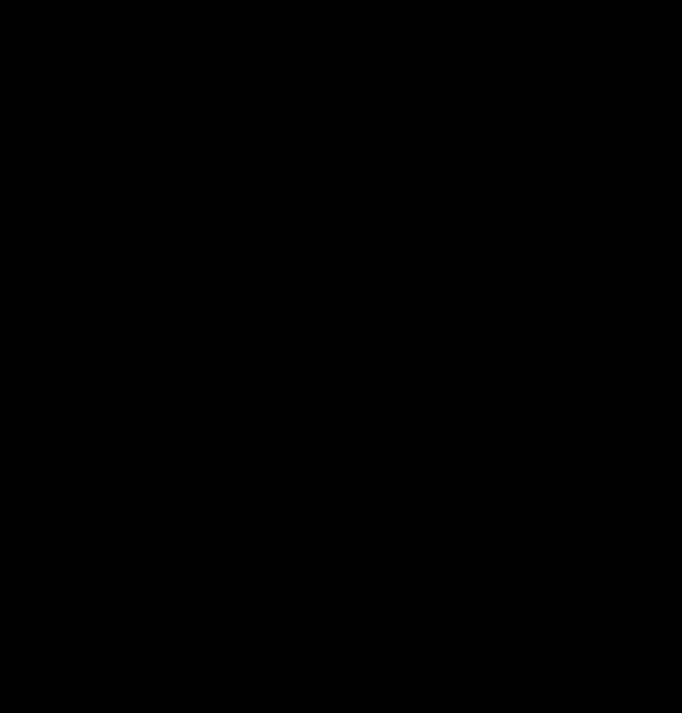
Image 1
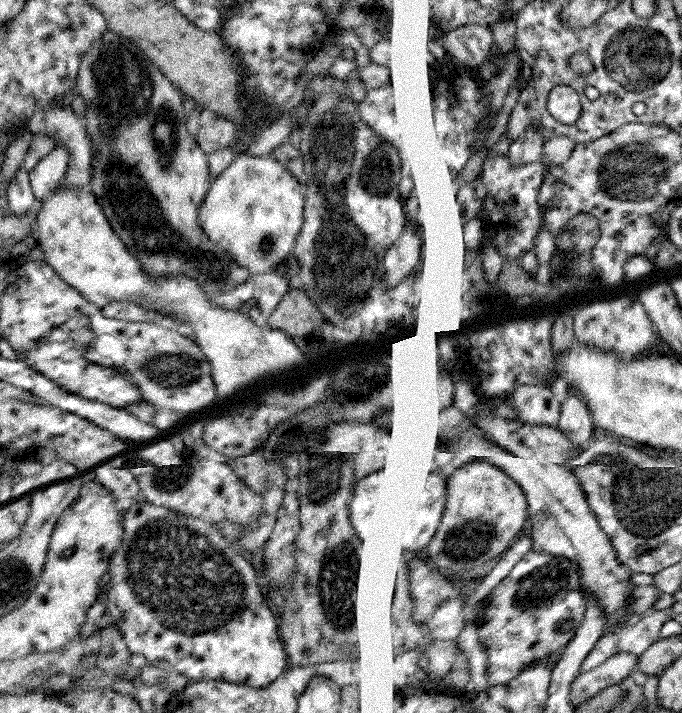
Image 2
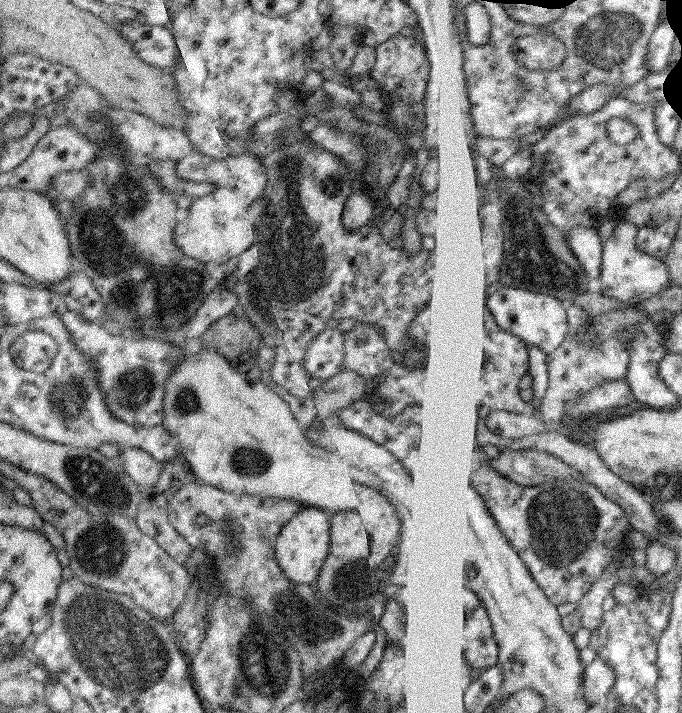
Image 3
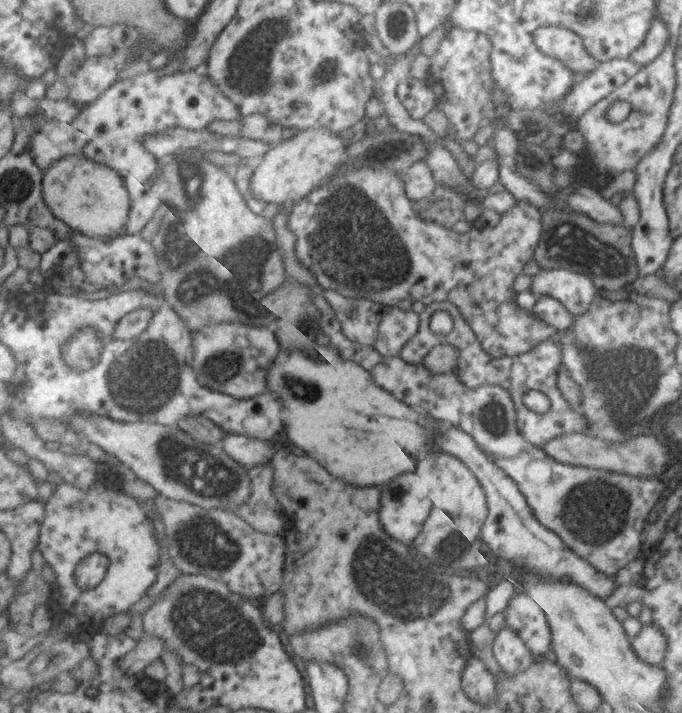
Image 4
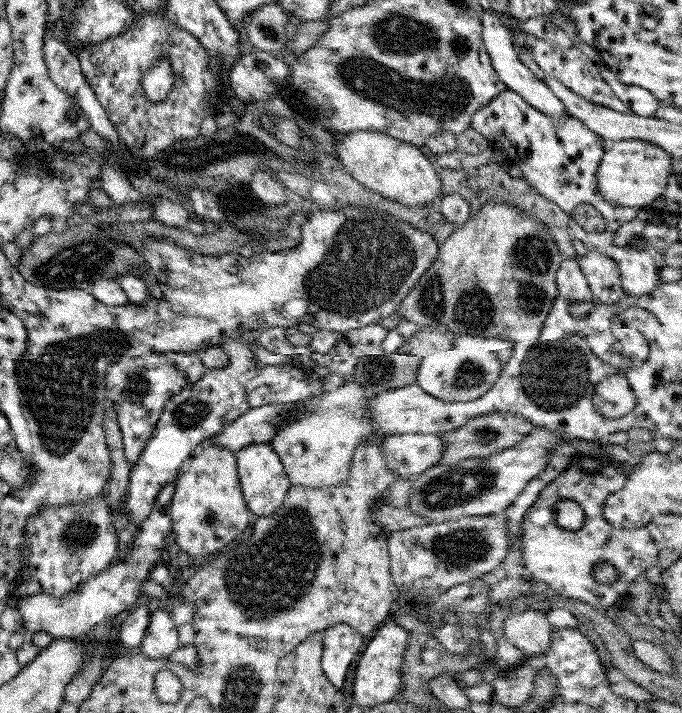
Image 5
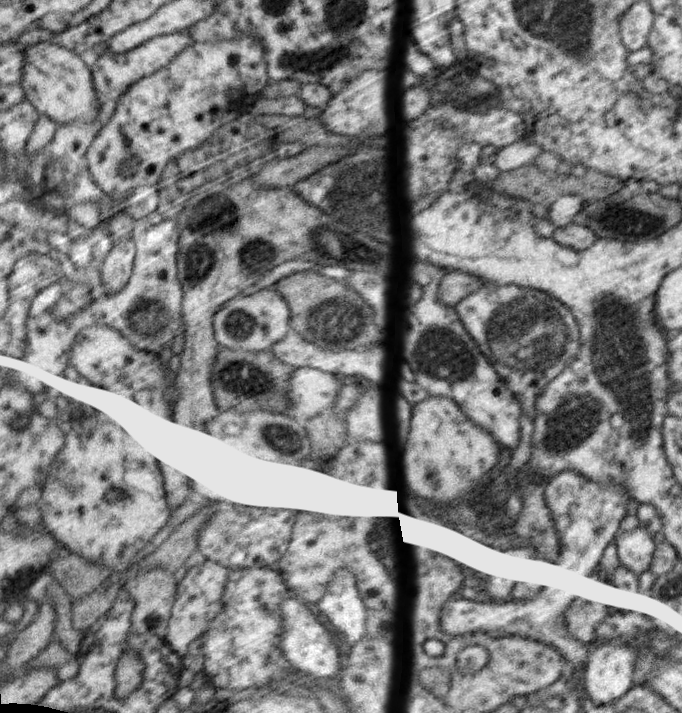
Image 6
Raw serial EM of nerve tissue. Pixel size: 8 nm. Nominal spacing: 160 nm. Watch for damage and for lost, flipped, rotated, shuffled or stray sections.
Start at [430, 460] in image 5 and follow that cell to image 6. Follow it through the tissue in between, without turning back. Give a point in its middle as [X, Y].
[314, 390]

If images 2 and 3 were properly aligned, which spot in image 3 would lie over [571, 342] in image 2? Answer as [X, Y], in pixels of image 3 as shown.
[536, 377]

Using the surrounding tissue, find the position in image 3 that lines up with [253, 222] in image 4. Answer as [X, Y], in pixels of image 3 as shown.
[194, 268]

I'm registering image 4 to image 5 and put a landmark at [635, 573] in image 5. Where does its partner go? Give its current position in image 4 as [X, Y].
[62, 575]

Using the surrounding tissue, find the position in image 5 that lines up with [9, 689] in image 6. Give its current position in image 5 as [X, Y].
[670, 703]

